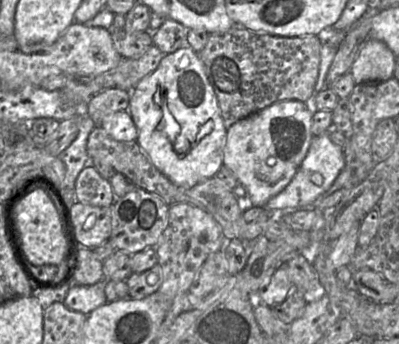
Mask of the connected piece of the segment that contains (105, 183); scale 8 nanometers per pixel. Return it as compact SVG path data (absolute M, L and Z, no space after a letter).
M89 163L75 182L77 202L95 206L111 207L116 196L109 180L104 179Z

